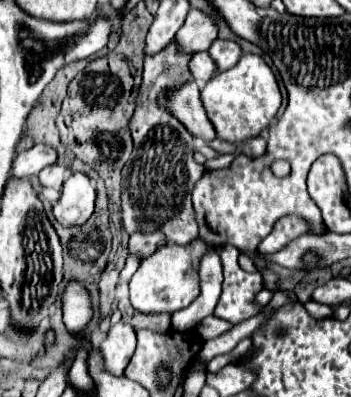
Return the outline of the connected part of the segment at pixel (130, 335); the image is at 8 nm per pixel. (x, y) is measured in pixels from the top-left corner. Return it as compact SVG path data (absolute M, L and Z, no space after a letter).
M116 323L108 331L108 337L100 345L104 365L112 375L124 375L124 369L136 349L136 331L130 323Z

